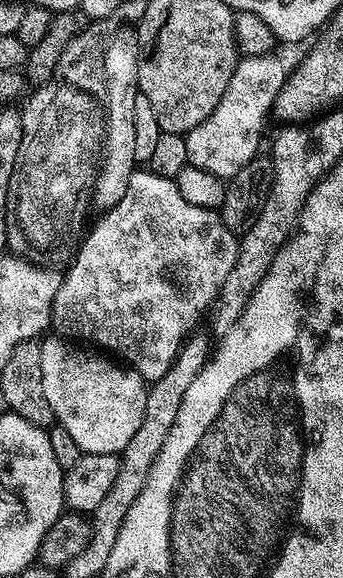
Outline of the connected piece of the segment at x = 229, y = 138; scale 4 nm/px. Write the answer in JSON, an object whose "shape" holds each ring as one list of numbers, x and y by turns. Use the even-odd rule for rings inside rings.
{"shape":[[270,53,259,57,247,55,238,58,235,73,231,77,231,81,223,93,223,101,219,101,215,113,211,113,211,117,207,117,207,121,195,125,195,129,191,129,185,136,189,166,207,169,207,173,215,173,215,177,228,181,235,177,235,173,239,173,239,169,243,169,243,165,247,165,247,161,258,158,260,151,257,150,261,147,261,134,265,131,265,117,270,116,273,102,279,95,279,89,285,84,287,74,287,66,285,67,284,61,276,59,275,56,276,54]]}

